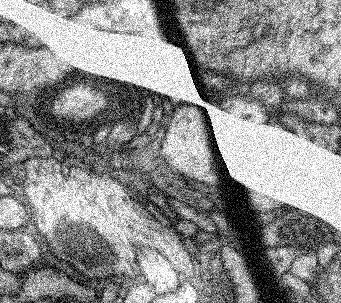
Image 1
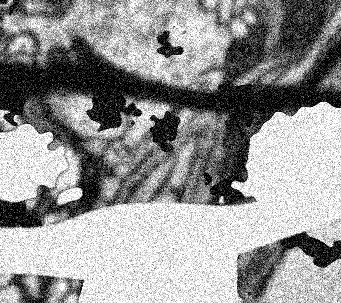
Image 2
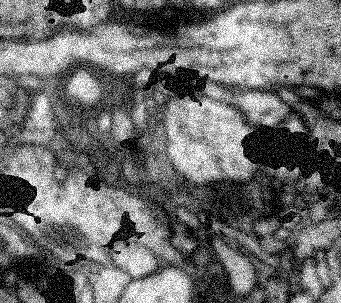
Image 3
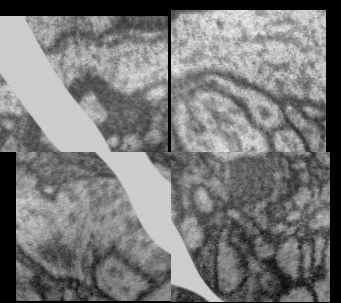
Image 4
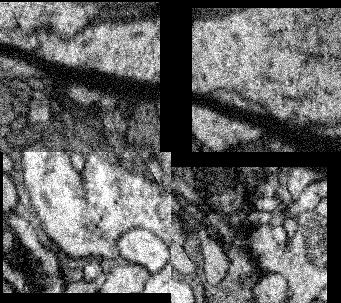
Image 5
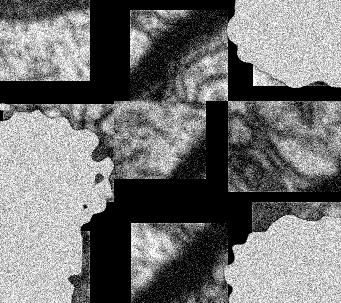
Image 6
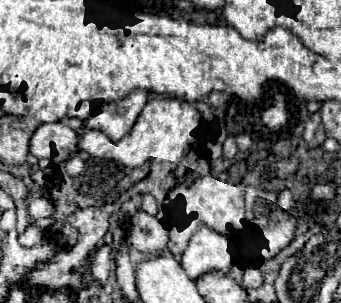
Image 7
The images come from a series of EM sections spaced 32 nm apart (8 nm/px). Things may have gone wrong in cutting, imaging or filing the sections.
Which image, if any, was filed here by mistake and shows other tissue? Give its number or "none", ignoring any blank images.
2

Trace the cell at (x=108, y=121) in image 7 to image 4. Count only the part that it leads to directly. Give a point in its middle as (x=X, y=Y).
(x=264, y=112)

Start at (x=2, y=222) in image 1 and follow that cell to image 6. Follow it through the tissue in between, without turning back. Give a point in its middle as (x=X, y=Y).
(x=239, y=134)

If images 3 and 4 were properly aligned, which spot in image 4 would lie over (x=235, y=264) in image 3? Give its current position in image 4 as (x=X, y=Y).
(x=227, y=261)

